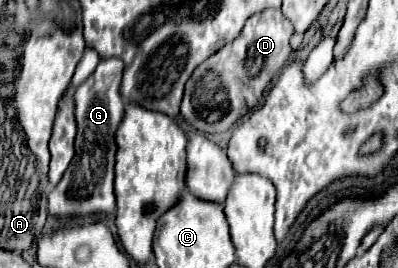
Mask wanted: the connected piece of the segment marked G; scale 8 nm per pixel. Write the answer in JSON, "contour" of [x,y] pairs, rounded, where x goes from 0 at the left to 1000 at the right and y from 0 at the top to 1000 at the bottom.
{"contour":[[[264,220],[244,243],[234,280],[188,340],[188,586],[163,638],[148,690],[118,728],[123,795],[138,810],[229,802],[229,795],[279,795],[289,780],[289,489],[309,451],[314,384],[299,354],[299,310],[309,280],[309,235],[299,220]]]}

